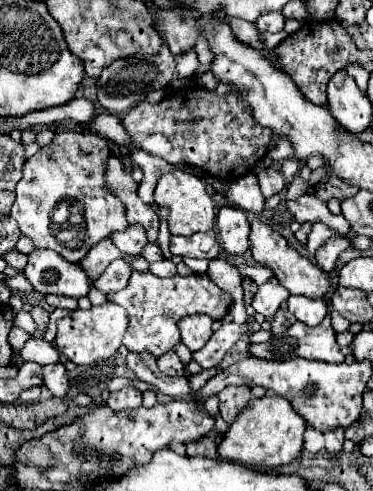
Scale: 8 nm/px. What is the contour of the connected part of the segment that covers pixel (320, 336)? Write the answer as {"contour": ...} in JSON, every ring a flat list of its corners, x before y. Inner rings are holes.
{"contour":[[325,317,315,327,307,327,305,323,297,321,285,333,273,335,267,343,249,343,247,355,249,357,257,357,257,359,271,359,271,361,289,361,289,359,295,359,295,357,303,357,303,359,309,359,309,361,341,363,345,359,341,349,339,349,339,345,337,345,337,341,335,341,335,331,331,327,331,319,329,317]]}

